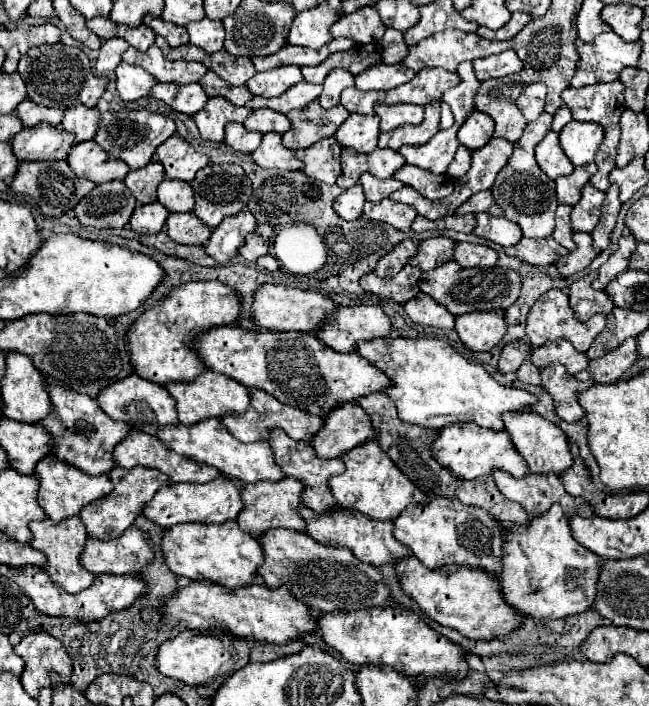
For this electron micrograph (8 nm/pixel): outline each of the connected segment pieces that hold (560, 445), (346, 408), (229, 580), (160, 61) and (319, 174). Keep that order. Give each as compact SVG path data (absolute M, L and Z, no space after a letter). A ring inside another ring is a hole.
M504 412L502 422L506 426L506 432L512 436L516 450L526 460L530 472L534 472L534 474L544 474L544 472L562 474L568 466L572 466L572 456L568 450L566 434L554 422L542 418L536 412Z
M346 402L324 418L324 426L314 436L310 444L320 458L338 458L346 450L374 440L376 432L368 422L368 414L358 404Z
M180 524L172 526L172 534L166 530L162 534L160 550L166 566L190 580L212 580L224 586L248 586L254 582L256 568L262 564L264 554L258 540L250 534L244 534L238 524Z
M150 46L146 52L138 52L136 48L128 48L122 54L122 60L144 68L148 74L152 74L158 82L176 82L176 84L190 84L198 82L208 70L200 62L170 62L162 56L158 46Z
M328 136L310 148L296 150L296 158L302 160L302 172L306 172L310 178L324 184L334 184L340 174L340 150L342 146L336 142L336 138Z

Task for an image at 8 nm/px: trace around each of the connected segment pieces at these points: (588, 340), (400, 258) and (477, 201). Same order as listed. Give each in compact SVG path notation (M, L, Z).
M552 288L546 294L542 294L538 298L538 302L530 308L528 320L526 320L526 336L534 348L544 346L546 342L564 338L564 340L570 340L578 352L586 352L590 348L590 344L594 342L594 338L604 330L604 326L606 326L606 318L600 314L594 314L588 322L576 322L574 314L568 306L568 294L564 290Z
M406 238L396 248L392 248L390 254L386 254L378 260L374 274L380 278L398 274L408 264L408 258L412 258L412 254L416 254L416 244L410 238Z
M478 192L472 198L468 198L468 202L464 202L460 208L456 208L456 214L478 214L478 212L488 212L492 216L502 216L502 210L496 206L492 192Z

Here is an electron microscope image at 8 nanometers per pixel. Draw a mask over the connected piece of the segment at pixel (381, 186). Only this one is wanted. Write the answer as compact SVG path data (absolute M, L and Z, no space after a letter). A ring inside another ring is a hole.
M366 172L360 176L360 182L362 182L362 188L364 188L368 202L380 202L380 200L388 198L392 192L402 188L402 182L398 182L394 178L380 180L374 174L366 174Z

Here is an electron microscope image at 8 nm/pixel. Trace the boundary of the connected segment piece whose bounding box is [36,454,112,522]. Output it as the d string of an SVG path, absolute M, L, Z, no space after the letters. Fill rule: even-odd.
M44 456L38 464L36 464L36 476L40 482L38 488L38 504L42 506L42 510L46 512L48 518L52 518L54 522L64 520L72 514L78 514L82 506L86 506L88 502L94 502L96 498L106 496L108 492L112 492L112 482L106 474L100 476L90 476L84 474L82 470L76 470L76 466L68 466L68 462L60 462L56 456Z

